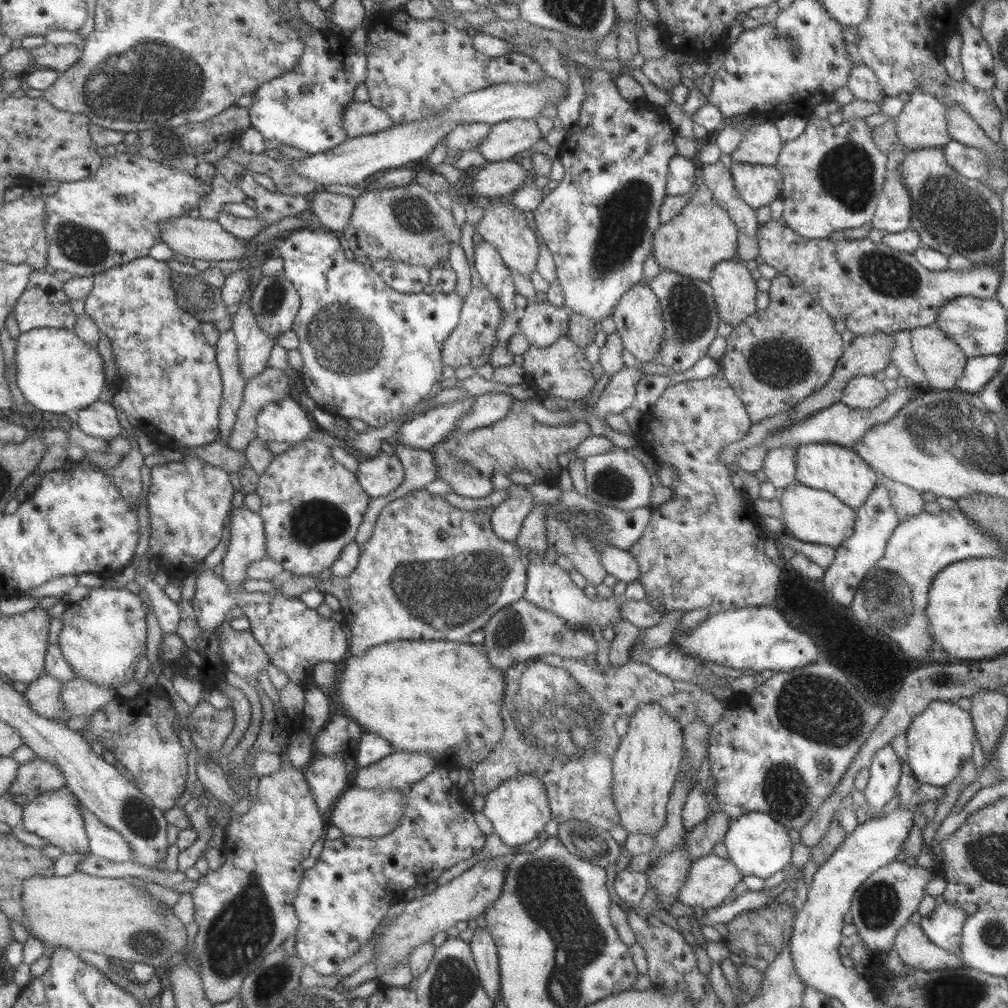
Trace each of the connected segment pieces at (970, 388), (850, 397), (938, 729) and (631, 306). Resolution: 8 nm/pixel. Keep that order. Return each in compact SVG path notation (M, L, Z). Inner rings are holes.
M997 354L968 357L964 362L960 377L955 381L956 390L973 397L990 378L998 376L1001 358Z
M855 375L846 381L840 401L851 408L868 409L877 406L886 396L883 383L873 375Z
M933 700L915 716L906 731L907 764L913 776L923 784L944 787L959 772L961 765L972 755L974 726L969 711L961 710L951 701Z
M637 282L622 294L612 308L611 320L615 323L615 332L622 346L647 367L658 360L661 341L663 341L664 326L661 313L660 304L650 287L641 286Z

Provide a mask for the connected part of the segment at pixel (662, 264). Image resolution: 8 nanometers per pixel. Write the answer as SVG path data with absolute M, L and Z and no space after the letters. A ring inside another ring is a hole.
M701 183L690 194L689 202L670 222L660 224L652 237L653 261L661 271L708 282L717 262L733 260L737 246L737 228L721 209L711 192Z

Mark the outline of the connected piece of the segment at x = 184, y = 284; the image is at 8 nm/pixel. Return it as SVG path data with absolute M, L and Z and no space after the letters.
M173 271L170 287L176 302L200 324L209 322L217 325L219 332L231 330L232 319L226 311L220 289L207 284L202 274L187 276Z

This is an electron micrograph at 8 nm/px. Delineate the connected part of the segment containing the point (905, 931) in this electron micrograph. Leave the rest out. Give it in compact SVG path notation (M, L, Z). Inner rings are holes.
M910 920L896 932L892 950L896 954L900 965L907 964L912 969L915 969L916 967L919 970L935 970L964 966L962 960L960 960L960 955L951 955L951 953L947 953L947 951L943 951L943 949L939 949L939 947L933 945L933 943L931 943L931 941L923 934L919 923L914 924L914 922L911 922Z

